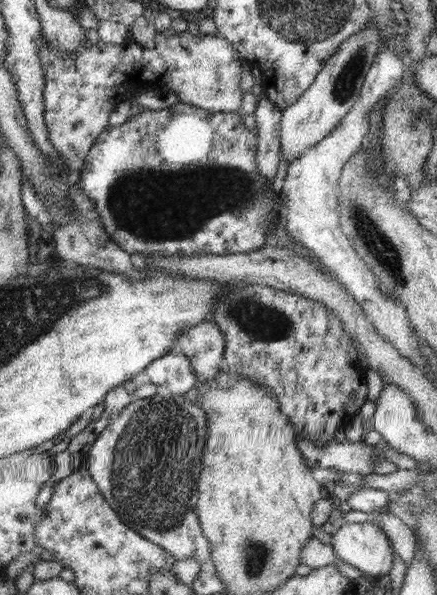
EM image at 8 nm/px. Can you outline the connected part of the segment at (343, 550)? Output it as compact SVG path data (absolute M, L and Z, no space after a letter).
M375 522L345 523L332 534L330 545L339 560L376 579L389 574L394 548L388 536Z

